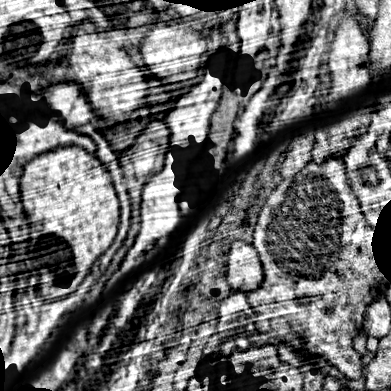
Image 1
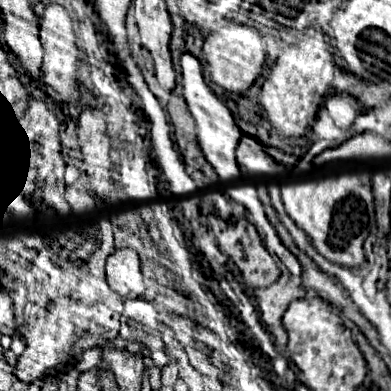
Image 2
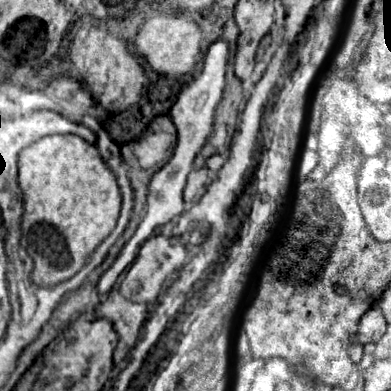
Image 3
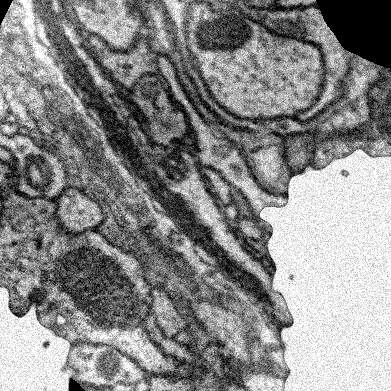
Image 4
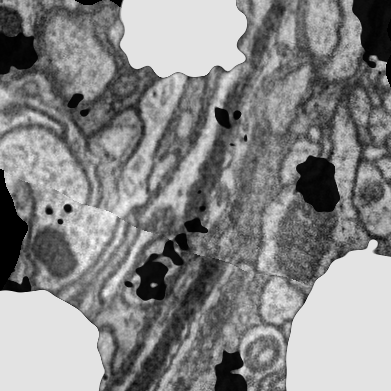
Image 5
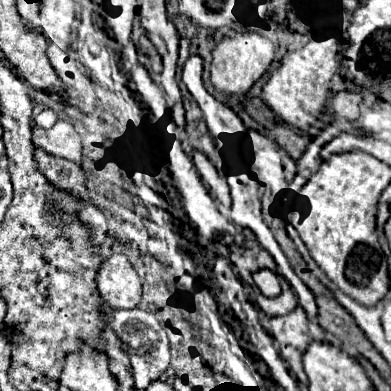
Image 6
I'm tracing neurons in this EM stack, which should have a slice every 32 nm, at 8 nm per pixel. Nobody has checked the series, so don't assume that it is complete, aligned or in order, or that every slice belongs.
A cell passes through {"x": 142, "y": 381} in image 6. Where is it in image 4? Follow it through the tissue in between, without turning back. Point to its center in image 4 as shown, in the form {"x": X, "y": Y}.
{"x": 39, "y": 172}

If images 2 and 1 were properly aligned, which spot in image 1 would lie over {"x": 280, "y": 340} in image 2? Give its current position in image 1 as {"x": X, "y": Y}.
{"x": 93, "y": 335}

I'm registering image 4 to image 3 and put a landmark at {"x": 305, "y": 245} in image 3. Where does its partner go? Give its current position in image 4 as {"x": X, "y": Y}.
{"x": 90, "y": 285}

